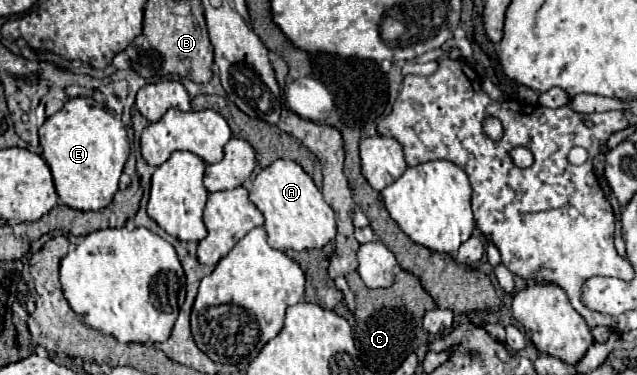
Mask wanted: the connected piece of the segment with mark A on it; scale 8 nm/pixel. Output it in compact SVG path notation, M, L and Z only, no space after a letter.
M274 160L268 168L260 170L250 186L250 202L264 214L264 230L268 234L268 244L274 250L308 250L308 248L322 248L336 236L336 216L334 210L324 202L322 192L316 188L312 178L292 160Z

